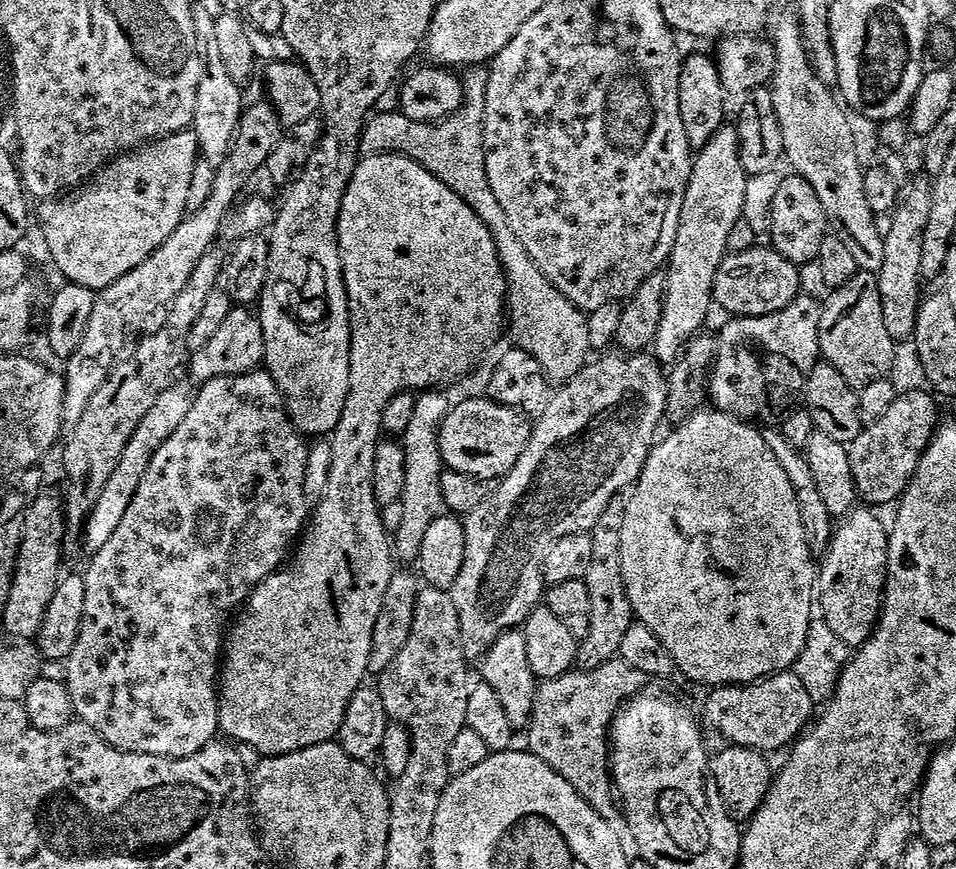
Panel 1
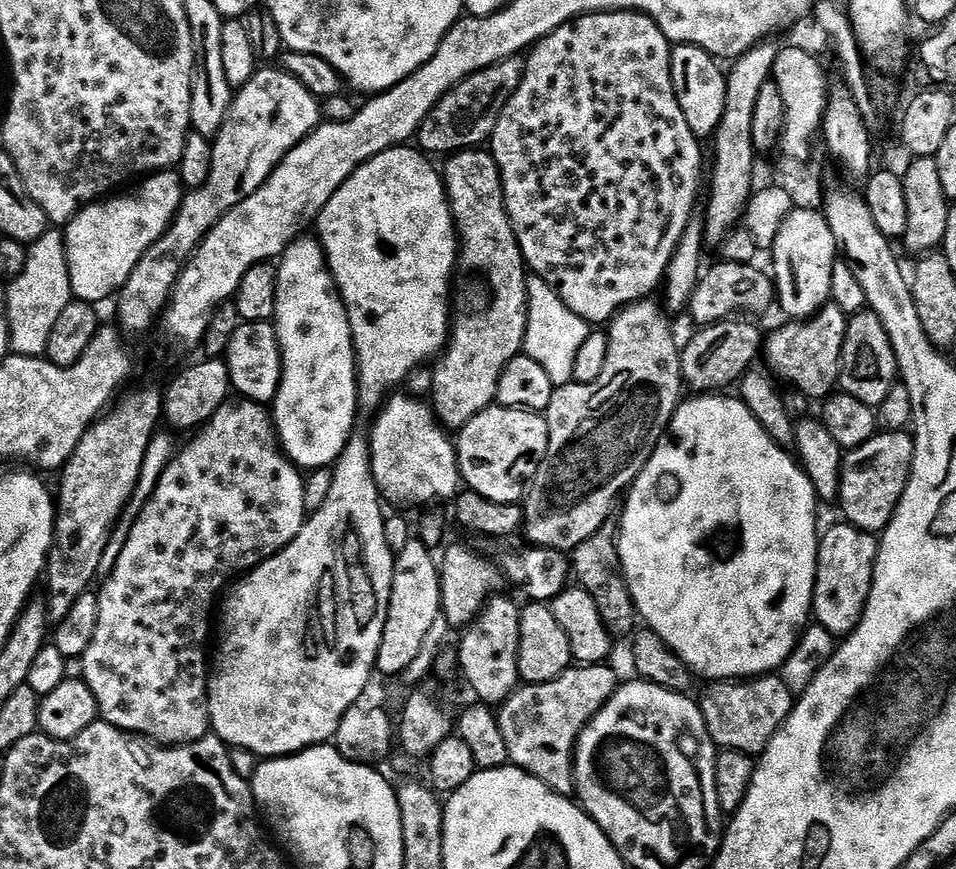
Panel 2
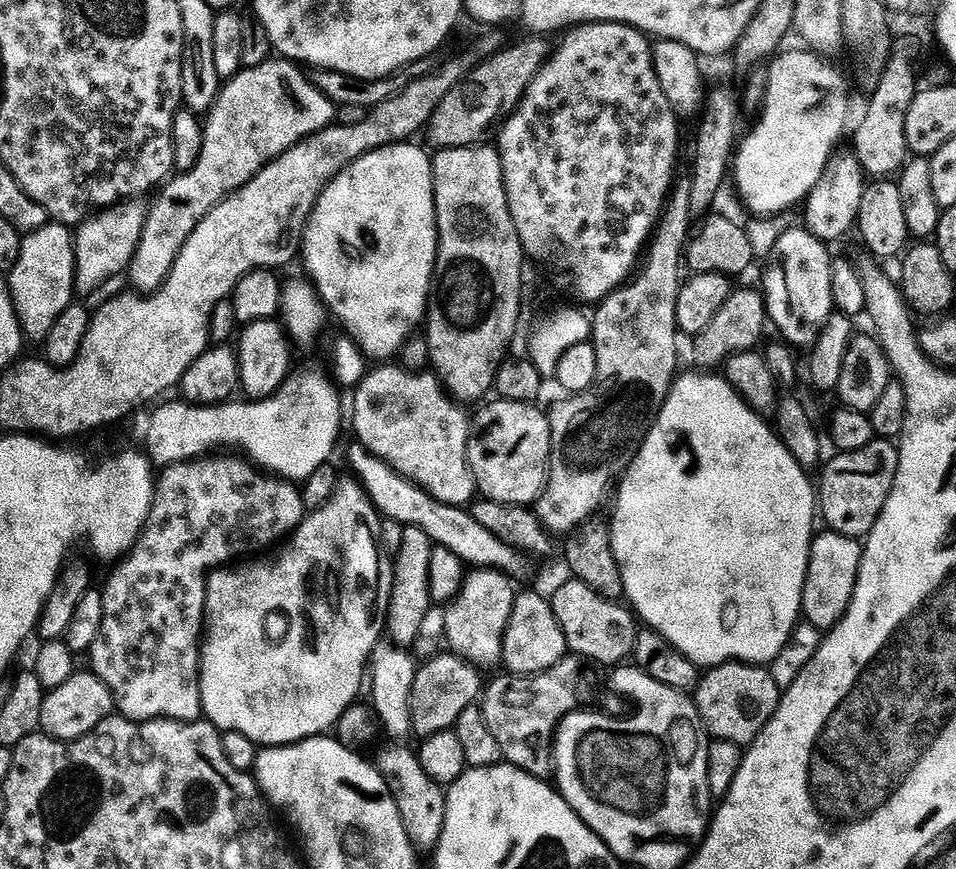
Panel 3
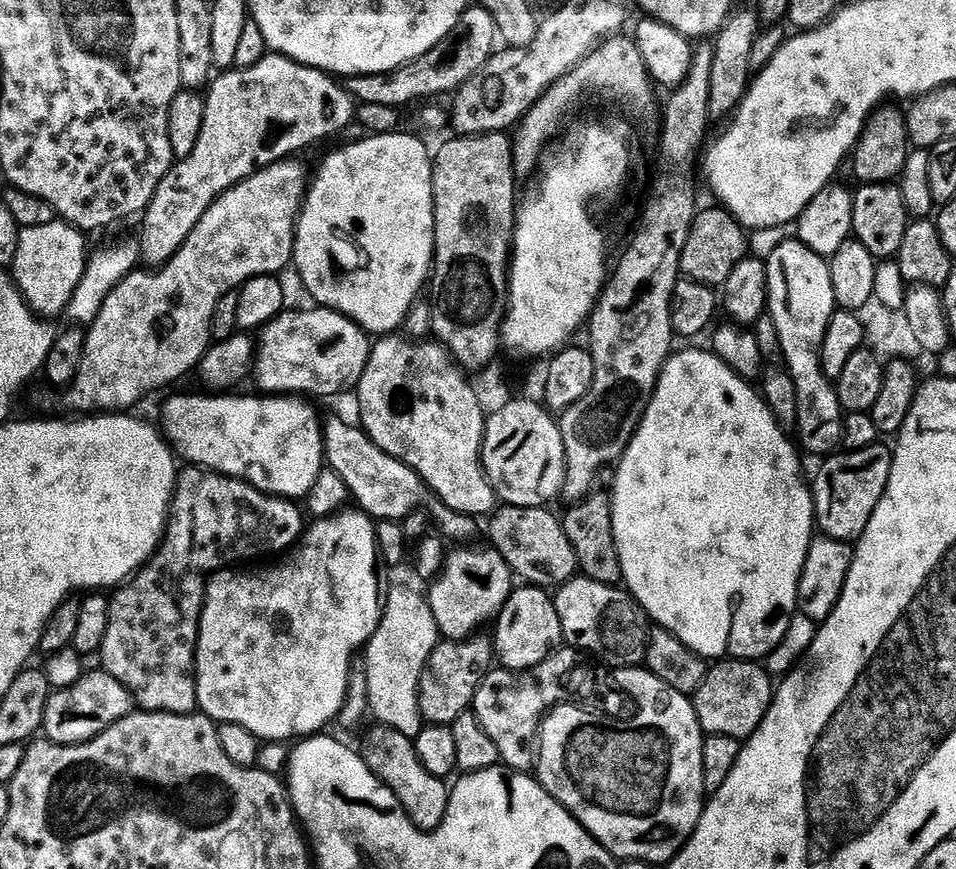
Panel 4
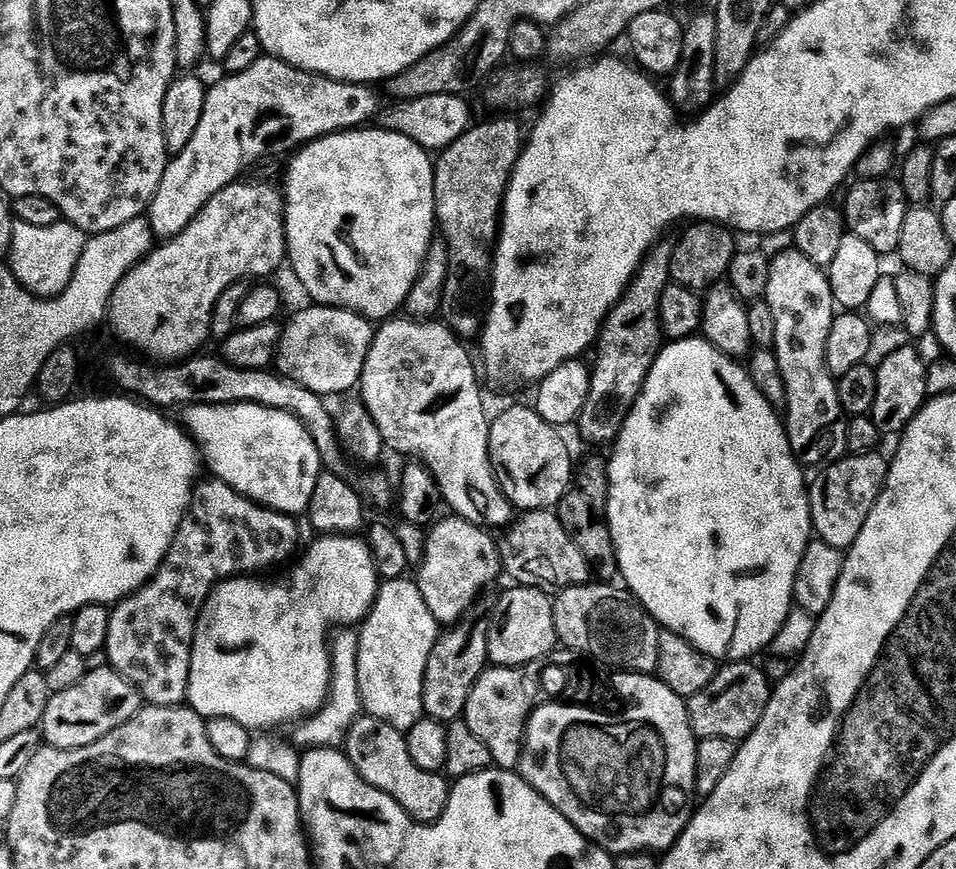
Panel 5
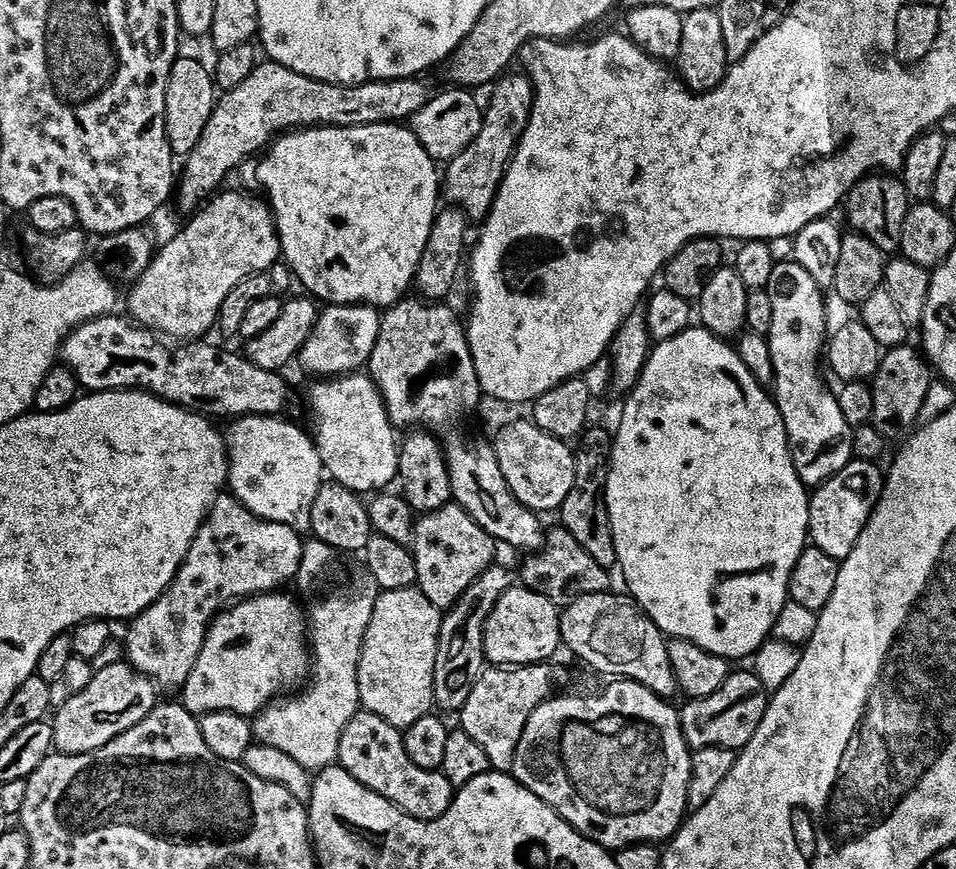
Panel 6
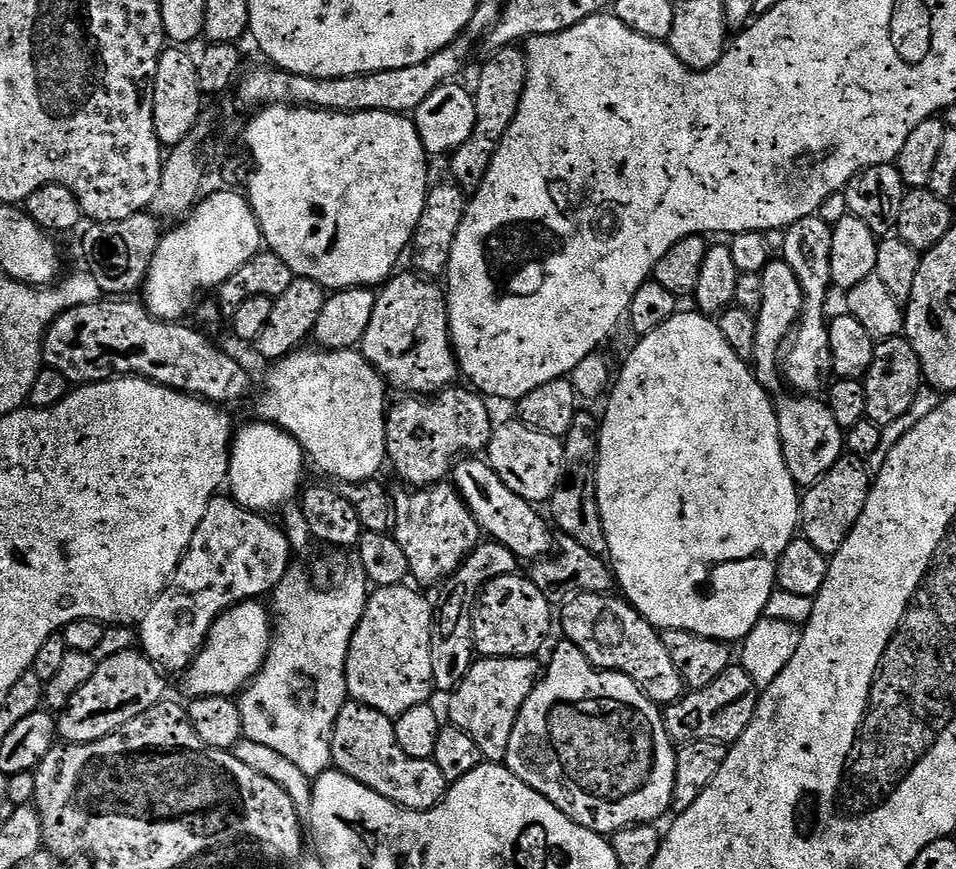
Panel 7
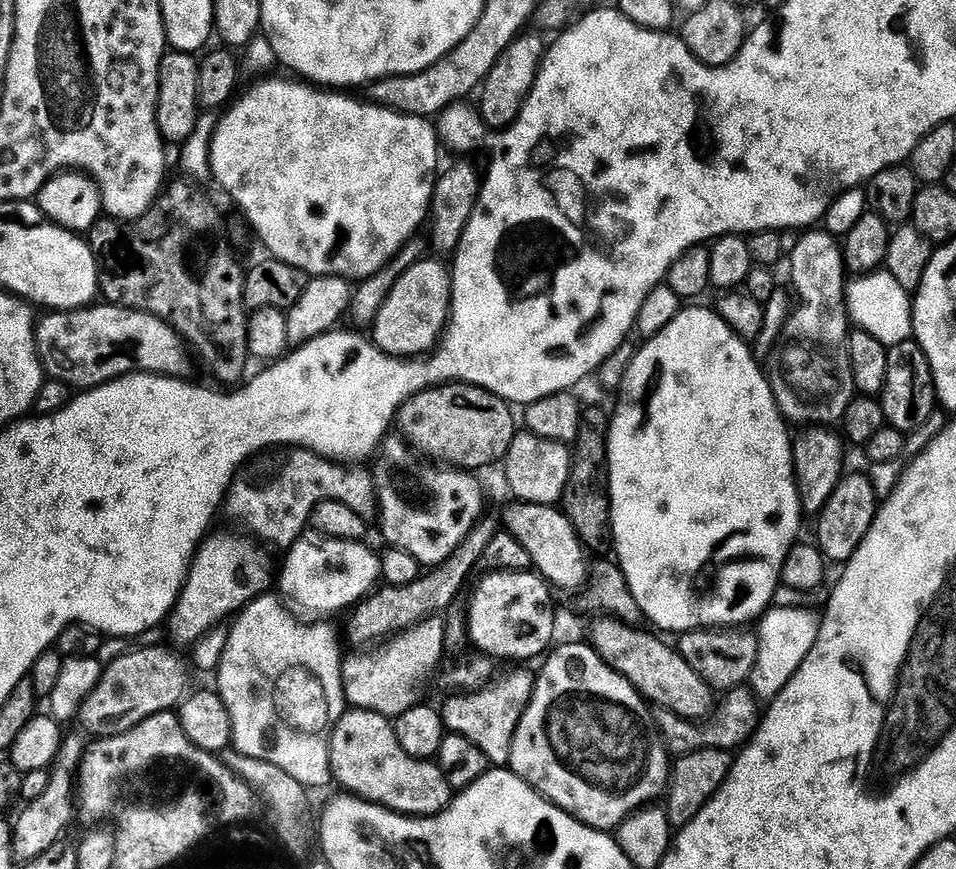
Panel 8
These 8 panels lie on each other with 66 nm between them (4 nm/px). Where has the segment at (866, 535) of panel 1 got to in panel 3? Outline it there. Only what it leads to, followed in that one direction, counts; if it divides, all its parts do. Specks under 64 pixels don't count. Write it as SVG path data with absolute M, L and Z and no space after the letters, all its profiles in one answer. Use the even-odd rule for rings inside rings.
M831 530L817 531L812 538L812 549L802 590L802 616L807 623L821 630L831 630L843 618L850 602L860 559L864 553L861 541L855 536L843 536Z

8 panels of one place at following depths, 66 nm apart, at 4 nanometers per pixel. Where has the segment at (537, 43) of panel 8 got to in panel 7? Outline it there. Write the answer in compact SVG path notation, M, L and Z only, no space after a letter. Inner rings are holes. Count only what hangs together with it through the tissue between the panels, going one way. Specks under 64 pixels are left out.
M516 46L501 48L492 54L492 58L480 72L477 88L474 88L474 102L477 111L475 130L470 140L457 148L450 162L453 181L465 195L473 196L480 188L488 173L489 164L499 148L499 142L506 130L512 125L513 118L520 107L521 94L524 92L527 64L523 51Z

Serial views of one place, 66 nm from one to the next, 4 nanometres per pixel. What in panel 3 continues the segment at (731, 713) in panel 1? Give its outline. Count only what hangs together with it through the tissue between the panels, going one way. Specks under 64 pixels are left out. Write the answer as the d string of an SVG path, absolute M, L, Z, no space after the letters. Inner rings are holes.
M739 662L720 664L717 668L707 669L694 689L696 709L700 711L700 722L706 729L707 735L718 740L729 740L741 746L754 743L758 734L764 732L770 718L778 710L781 695L782 690L774 682L771 671L767 667Z

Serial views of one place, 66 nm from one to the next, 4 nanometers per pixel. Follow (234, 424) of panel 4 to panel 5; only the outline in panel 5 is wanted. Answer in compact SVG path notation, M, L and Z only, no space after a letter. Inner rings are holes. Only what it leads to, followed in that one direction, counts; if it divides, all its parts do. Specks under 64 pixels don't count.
M192 404L179 413L178 420L196 443L207 471L209 468L212 471L209 473L215 479L226 482L234 491L241 492L264 508L273 508L293 518L303 517L307 513L310 494L314 494L314 485L318 482L322 465L314 438L310 438L306 426L297 416L257 404Z

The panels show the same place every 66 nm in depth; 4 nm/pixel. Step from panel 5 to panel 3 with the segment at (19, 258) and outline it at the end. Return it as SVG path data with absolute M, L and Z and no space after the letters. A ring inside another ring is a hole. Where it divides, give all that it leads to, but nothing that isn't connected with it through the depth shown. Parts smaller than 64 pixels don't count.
M49 222L21 239L18 262L7 273L8 293L12 296L20 328L29 341L43 342L54 322L74 302L76 292L76 242L67 224Z

